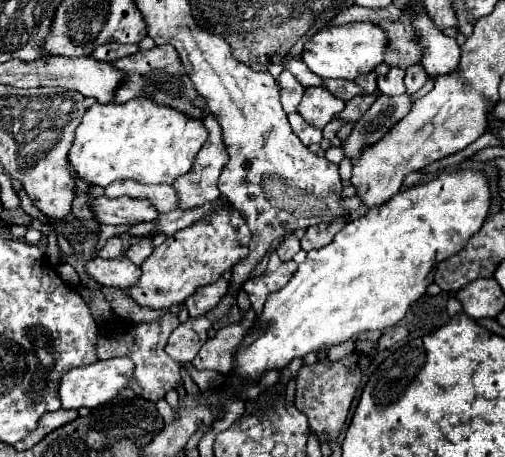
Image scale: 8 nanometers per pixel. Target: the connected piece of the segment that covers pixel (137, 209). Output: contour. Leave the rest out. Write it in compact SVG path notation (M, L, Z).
M99 196L91 200L91 210L99 224L139 224L157 218L155 208L147 200L133 198Z

